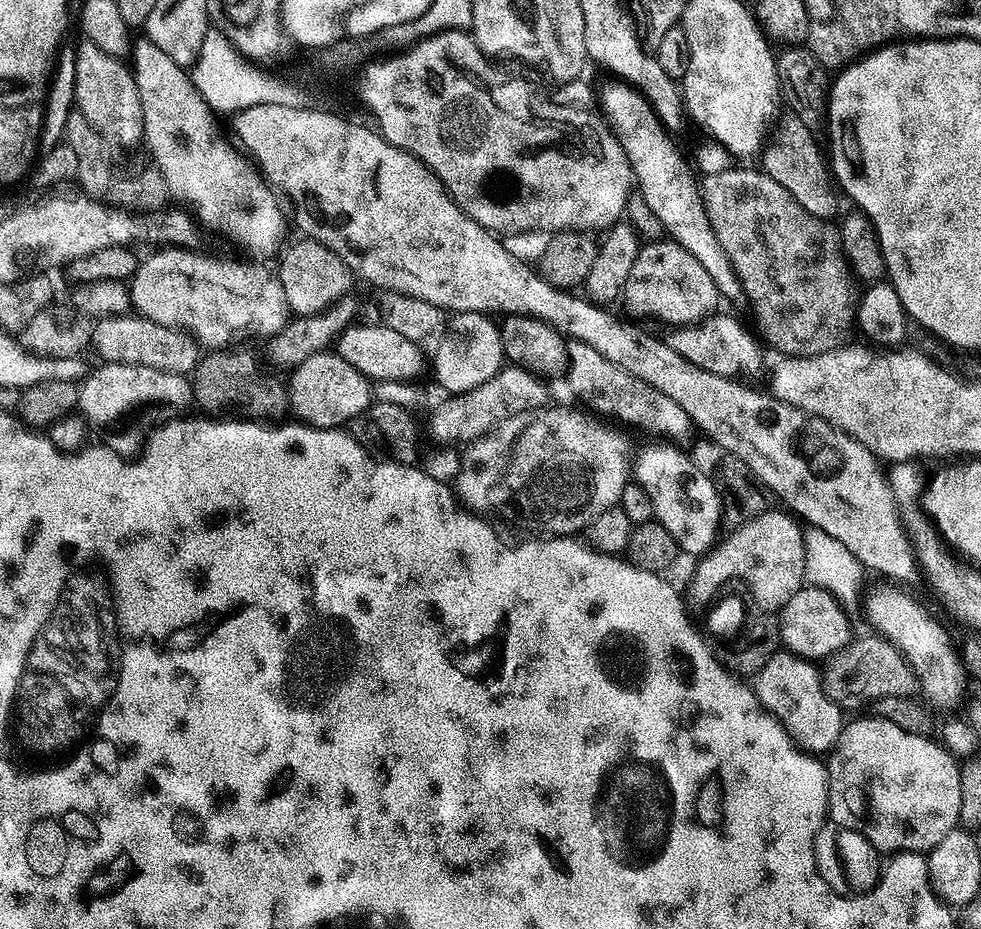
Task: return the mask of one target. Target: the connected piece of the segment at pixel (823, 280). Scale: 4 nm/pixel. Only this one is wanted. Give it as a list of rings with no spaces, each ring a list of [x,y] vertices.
[[[735,166],[710,172],[703,177],[702,201],[714,234],[730,258],[734,274],[744,288],[746,304],[756,315],[759,335],[769,340],[785,357],[817,356],[839,348],[854,332],[858,292],[852,289],[850,271],[837,229],[802,208],[774,178],[752,172],[739,172]]]

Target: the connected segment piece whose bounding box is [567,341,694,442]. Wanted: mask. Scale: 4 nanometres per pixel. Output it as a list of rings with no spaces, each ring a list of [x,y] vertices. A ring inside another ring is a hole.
[[[569,341],[568,358],[569,371],[568,379],[577,396],[585,403],[587,409],[604,418],[618,416],[622,421],[630,424],[638,424],[650,430],[654,430],[672,442],[682,442],[691,431],[694,425],[689,415],[678,406],[672,398],[655,390],[654,386],[642,382],[640,378],[626,373],[618,366],[614,366],[609,359],[599,354],[593,347],[580,341]]]

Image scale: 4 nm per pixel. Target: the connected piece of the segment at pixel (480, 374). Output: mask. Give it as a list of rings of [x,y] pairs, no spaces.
[[[460,312],[454,317],[450,332],[441,340],[434,354],[434,376],[449,395],[463,395],[491,380],[504,364],[504,350],[499,325],[487,313]]]

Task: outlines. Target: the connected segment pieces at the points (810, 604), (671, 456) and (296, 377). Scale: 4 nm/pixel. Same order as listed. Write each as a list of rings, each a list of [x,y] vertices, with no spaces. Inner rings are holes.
[[[801,586],[792,595],[790,602],[786,602],[786,606],[779,610],[781,645],[803,660],[823,661],[833,652],[846,647],[853,639],[854,633],[844,612],[847,612],[845,605],[834,599],[829,592],[815,586]]]
[[[660,442],[652,448],[644,448],[640,453],[634,456],[634,480],[641,484],[650,494],[650,506],[656,523],[666,526],[670,530],[670,538],[674,538],[677,549],[681,553],[689,552],[692,558],[699,557],[701,554],[709,551],[717,543],[720,532],[720,494],[721,489],[717,481],[711,476],[708,477],[686,453],[682,447],[672,442]]]
[[[325,350],[310,354],[310,358],[303,360],[291,369],[288,380],[288,404],[292,407],[292,412],[297,421],[302,424],[309,424],[311,428],[340,428],[347,420],[352,420],[355,416],[363,417],[369,411],[374,400],[374,388],[367,376],[363,376],[350,362],[346,362],[340,357],[339,351]]]

